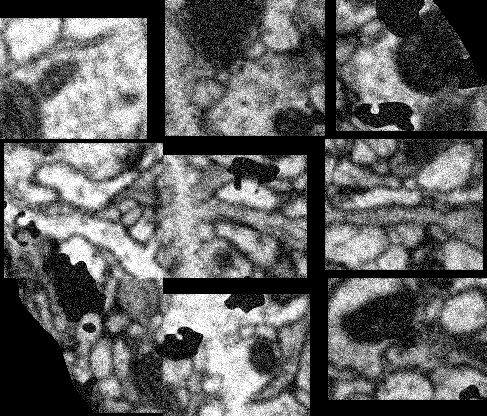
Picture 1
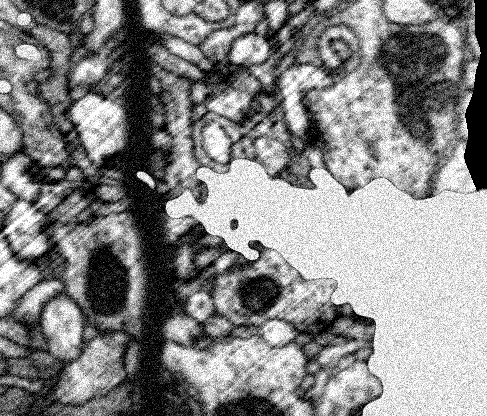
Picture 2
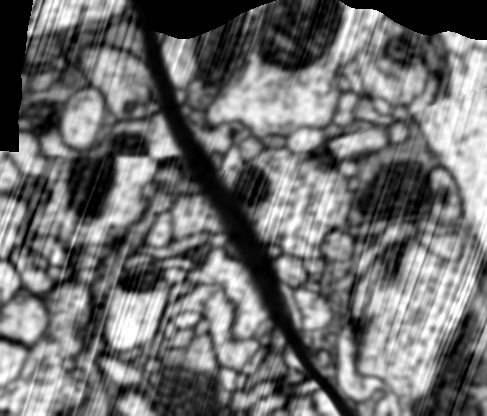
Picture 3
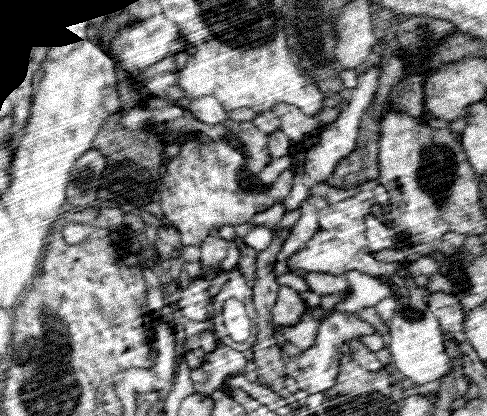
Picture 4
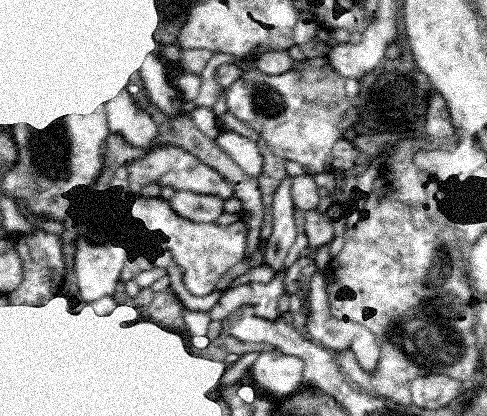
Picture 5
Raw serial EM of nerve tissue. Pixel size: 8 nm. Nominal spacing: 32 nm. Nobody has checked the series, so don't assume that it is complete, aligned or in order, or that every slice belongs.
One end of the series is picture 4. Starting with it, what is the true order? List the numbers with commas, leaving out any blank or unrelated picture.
4, 2, 3, 5, 1

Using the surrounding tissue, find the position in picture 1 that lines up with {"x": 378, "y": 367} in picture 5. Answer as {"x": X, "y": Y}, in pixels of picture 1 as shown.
{"x": 26, "y": 174}

